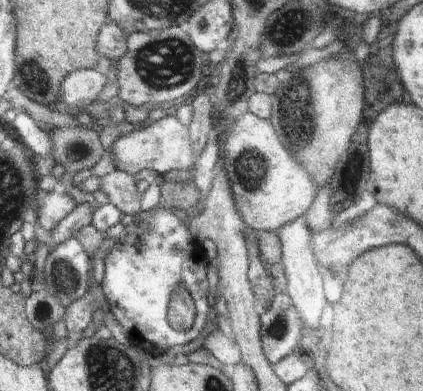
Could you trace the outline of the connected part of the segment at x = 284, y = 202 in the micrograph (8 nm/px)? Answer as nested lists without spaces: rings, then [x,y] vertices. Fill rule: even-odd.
[[[246,112],[243,115],[240,115],[235,121],[234,126],[229,130],[225,141],[223,142],[223,154],[220,153],[219,148],[219,156],[223,156],[223,168],[225,169],[226,176],[228,177],[231,191],[233,194],[234,202],[236,203],[236,208],[238,212],[241,214],[241,217],[244,219],[244,222],[247,224],[248,228],[254,229],[256,232],[263,231],[272,231],[278,232],[278,230],[284,228],[284,226],[290,224],[292,220],[295,220],[296,217],[300,215],[305,216],[308,212],[308,208],[312,204],[314,197],[317,194],[318,186],[314,184],[311,176],[302,168],[299,162],[296,162],[294,158],[292,158],[292,154],[289,153],[289,150],[282,145],[279,140],[278,132],[275,130],[274,123],[271,120],[260,118],[251,112]]]

